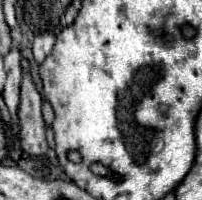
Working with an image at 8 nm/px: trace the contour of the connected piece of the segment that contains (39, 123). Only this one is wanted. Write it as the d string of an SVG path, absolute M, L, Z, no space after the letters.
M23 61L23 81L21 81L21 101L17 109L19 117L19 143L21 149L31 157L41 157L47 151L45 123L41 117L41 95L31 81L27 71L27 61Z

